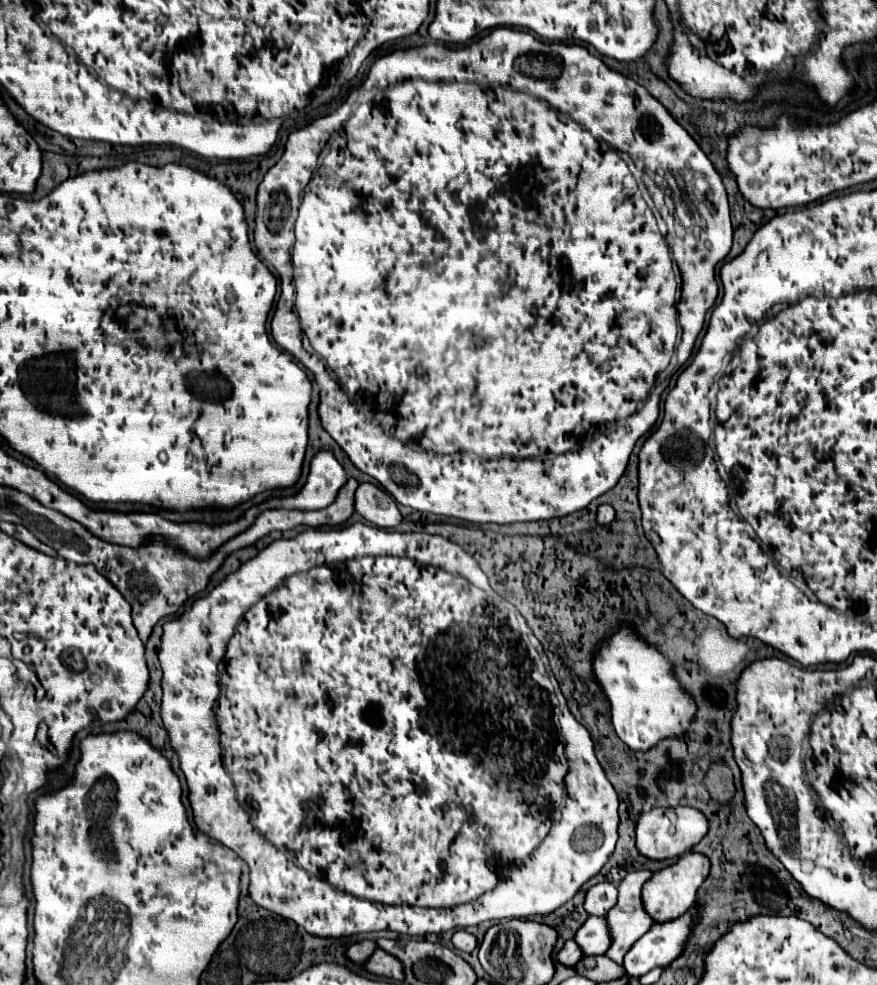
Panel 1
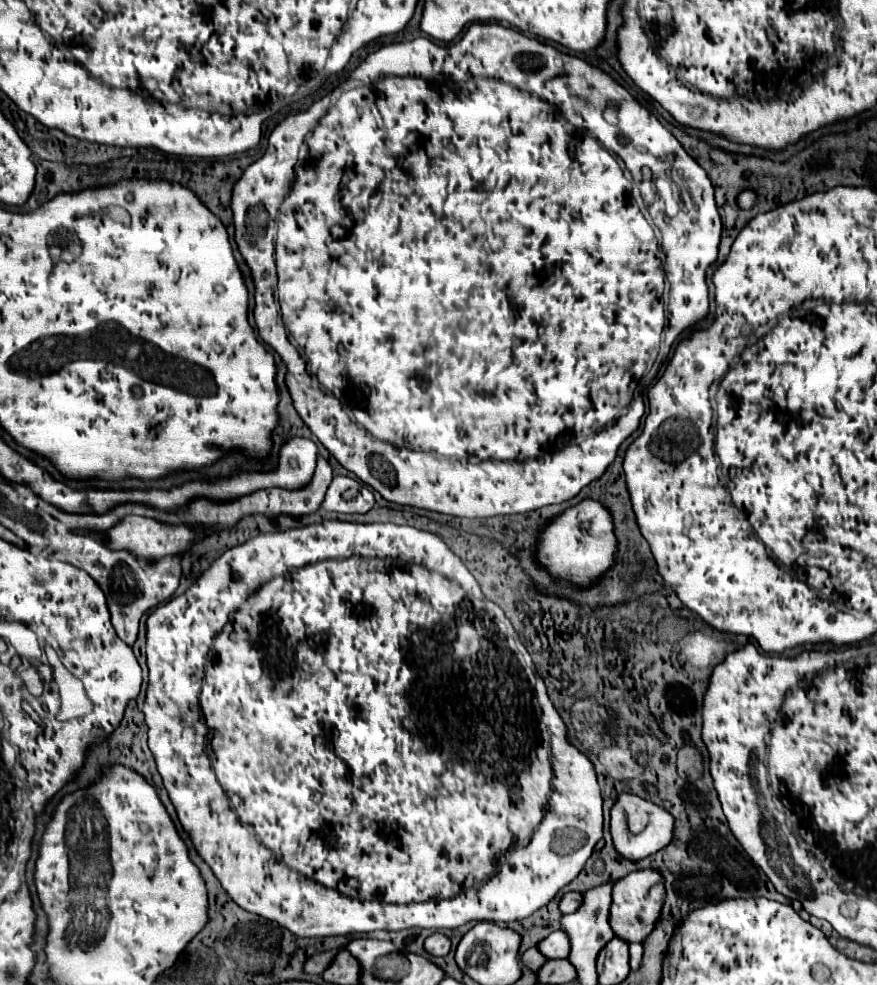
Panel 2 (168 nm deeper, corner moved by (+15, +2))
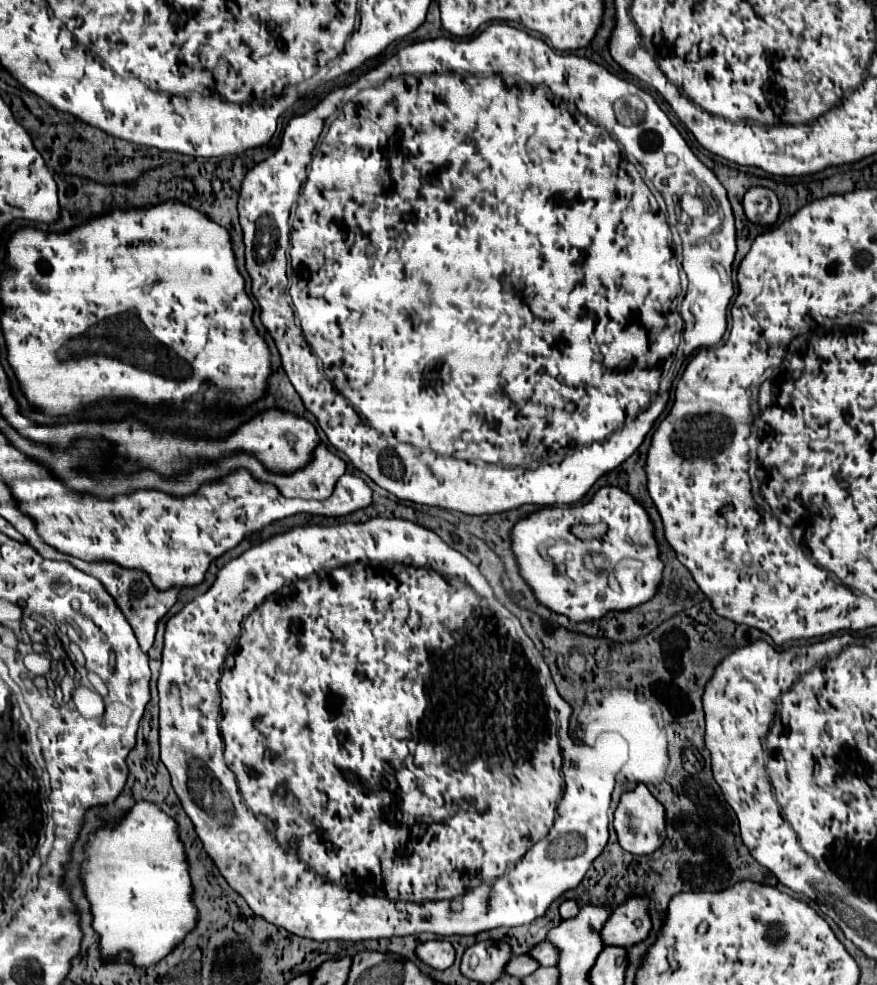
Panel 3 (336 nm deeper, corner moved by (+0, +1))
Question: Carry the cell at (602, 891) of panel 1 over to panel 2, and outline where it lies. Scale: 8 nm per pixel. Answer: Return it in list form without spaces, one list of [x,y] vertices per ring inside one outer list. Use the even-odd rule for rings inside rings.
[[[568,892],[568,894],[564,894],[562,900],[560,900],[560,912],[562,912],[562,914],[572,914],[572,912],[576,912],[576,908],[580,906],[580,900],[582,900],[582,894],[578,894],[578,892]]]

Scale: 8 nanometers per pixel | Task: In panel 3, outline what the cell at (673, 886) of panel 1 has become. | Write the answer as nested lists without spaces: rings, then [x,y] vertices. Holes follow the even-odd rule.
[[[629,897],[617,905],[607,927],[603,927],[603,941],[607,945],[631,947],[649,937],[653,929],[649,915],[649,901],[645,897]]]

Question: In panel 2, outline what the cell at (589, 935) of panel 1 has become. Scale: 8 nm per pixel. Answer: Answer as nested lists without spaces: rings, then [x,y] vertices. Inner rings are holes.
[[[556,930],[548,938],[544,938],[536,948],[548,960],[552,960],[552,958],[568,958],[568,948],[570,948],[568,946],[568,936],[562,930]]]

